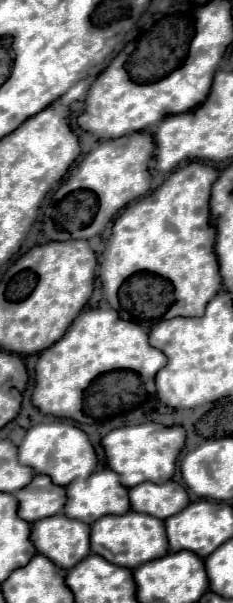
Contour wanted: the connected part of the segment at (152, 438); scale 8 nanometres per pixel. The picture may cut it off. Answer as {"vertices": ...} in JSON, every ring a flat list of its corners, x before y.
{"vertices":[[159,423,119,427,103,437,103,447,107,451,109,467,121,475,121,483,125,487,135,487,143,481,167,483,173,477,177,457,185,447,185,429,181,425,165,427]]}

